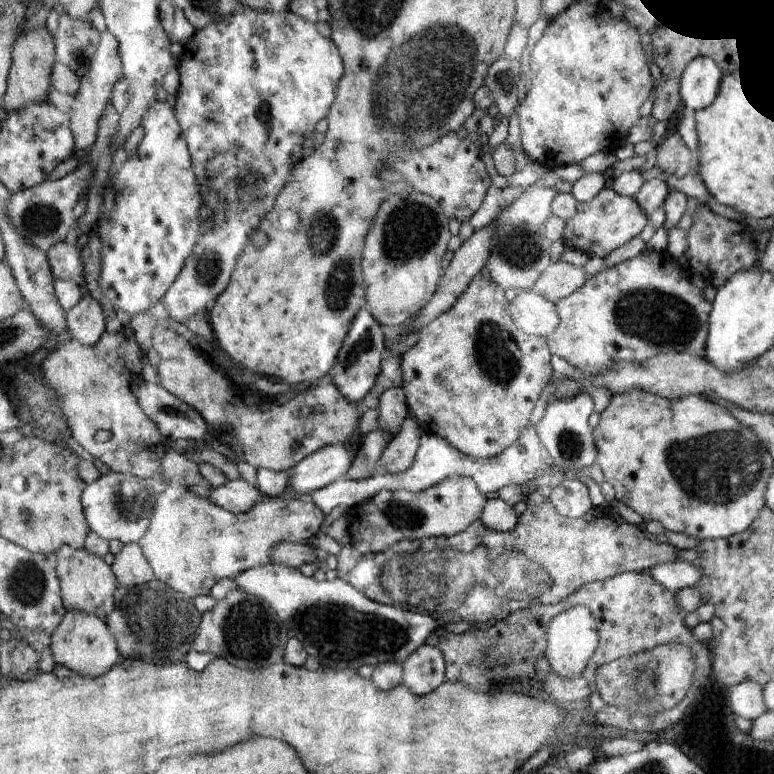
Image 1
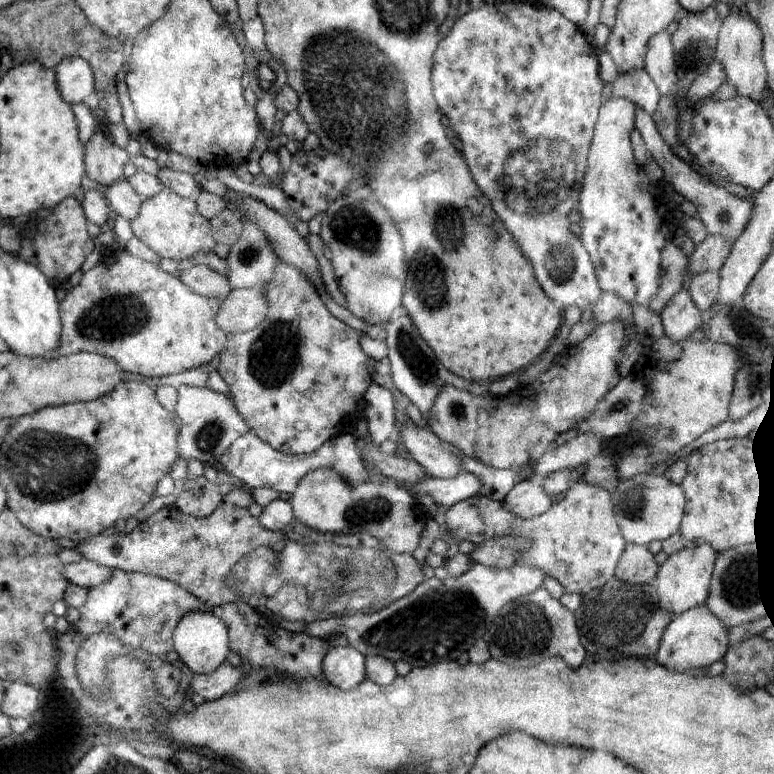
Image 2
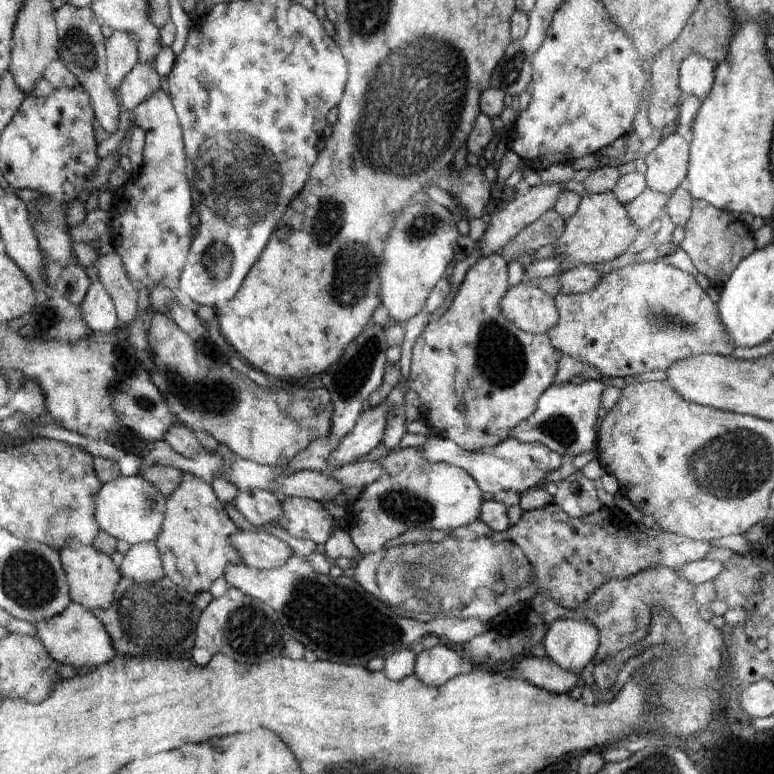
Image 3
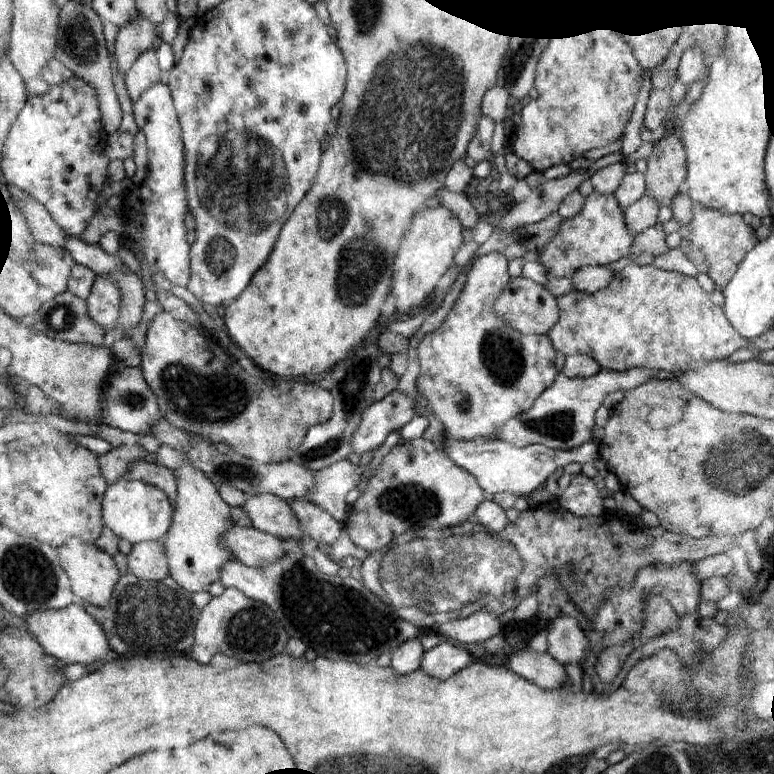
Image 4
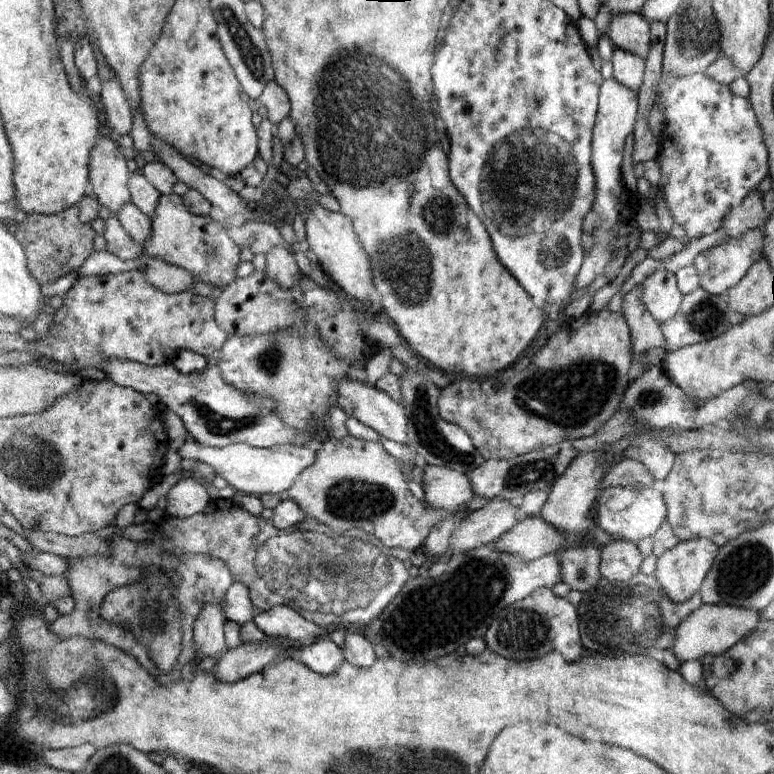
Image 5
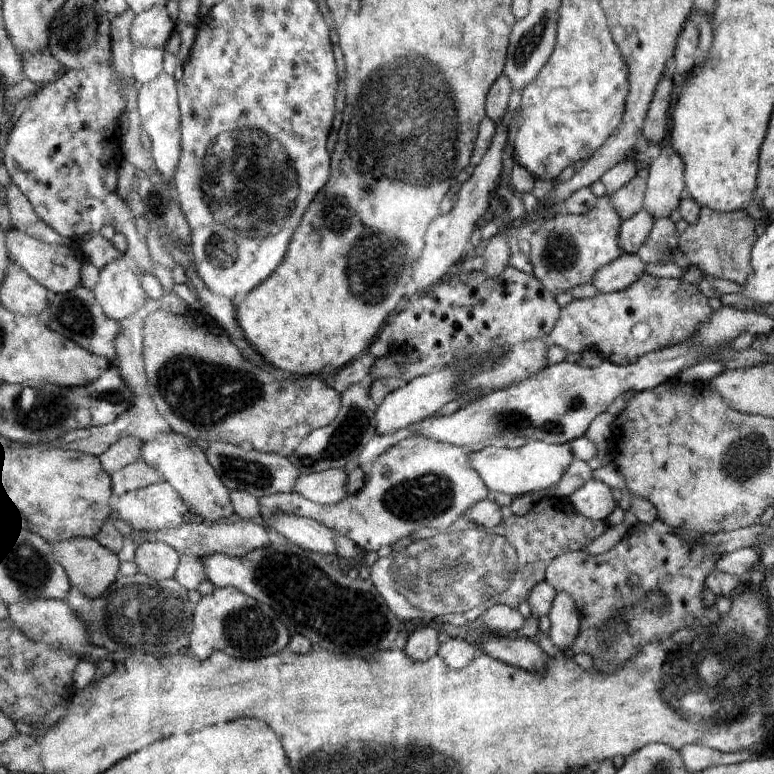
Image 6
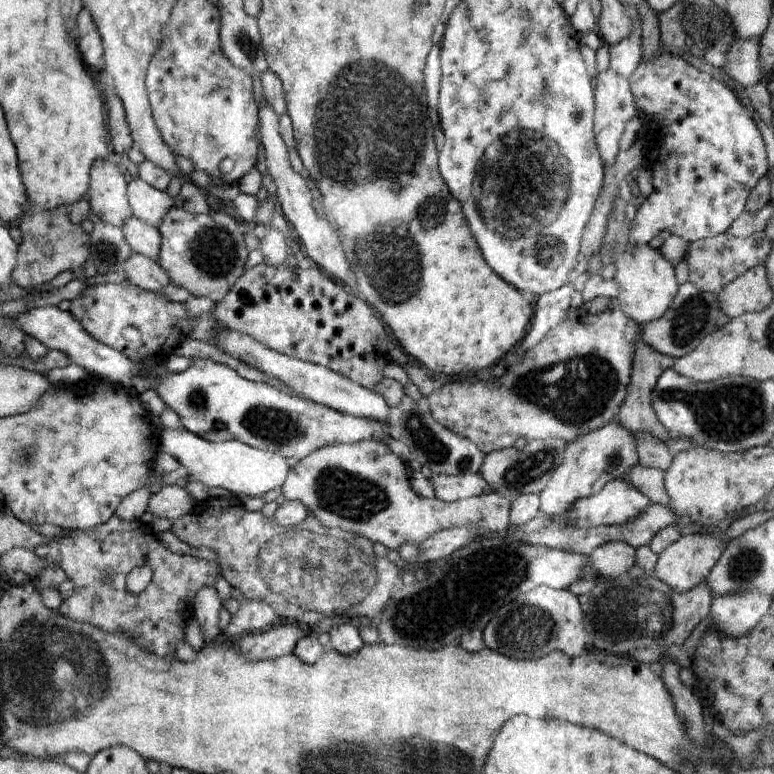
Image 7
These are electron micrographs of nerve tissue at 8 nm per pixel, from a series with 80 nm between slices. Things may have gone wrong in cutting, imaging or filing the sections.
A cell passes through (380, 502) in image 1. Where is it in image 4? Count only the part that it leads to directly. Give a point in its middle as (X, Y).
(417, 486)

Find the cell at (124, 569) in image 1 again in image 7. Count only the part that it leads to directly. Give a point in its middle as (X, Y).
(613, 560)

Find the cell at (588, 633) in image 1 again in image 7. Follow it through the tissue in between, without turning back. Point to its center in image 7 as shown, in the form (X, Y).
(206, 602)

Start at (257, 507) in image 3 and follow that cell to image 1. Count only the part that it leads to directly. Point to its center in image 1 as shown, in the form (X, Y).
(239, 496)

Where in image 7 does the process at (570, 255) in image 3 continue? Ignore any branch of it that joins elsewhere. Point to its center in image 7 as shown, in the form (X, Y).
(204, 254)

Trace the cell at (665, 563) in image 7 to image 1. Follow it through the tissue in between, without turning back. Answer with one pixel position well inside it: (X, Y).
(88, 585)

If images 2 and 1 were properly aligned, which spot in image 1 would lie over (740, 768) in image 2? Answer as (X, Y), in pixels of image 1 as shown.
(33, 768)

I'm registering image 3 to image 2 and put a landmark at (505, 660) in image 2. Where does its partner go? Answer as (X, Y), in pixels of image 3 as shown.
(268, 660)

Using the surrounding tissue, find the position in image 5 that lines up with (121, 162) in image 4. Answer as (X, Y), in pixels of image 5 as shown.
(652, 162)

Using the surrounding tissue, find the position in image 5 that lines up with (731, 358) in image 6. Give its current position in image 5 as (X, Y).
(42, 358)

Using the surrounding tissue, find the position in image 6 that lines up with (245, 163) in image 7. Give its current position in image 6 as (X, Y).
(528, 163)

